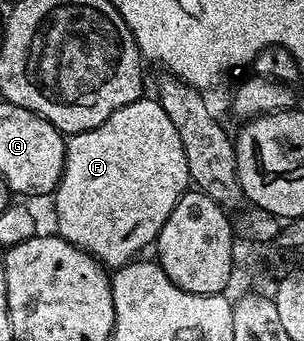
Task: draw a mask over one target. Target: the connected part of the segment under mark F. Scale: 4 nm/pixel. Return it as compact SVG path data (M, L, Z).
M139 98L133 101L132 104L117 109L103 124L97 125L97 129L89 129L70 136L66 140L67 148L65 149L63 172L59 178L59 184L53 192L53 200L55 199L55 223L59 226L57 228L59 238L69 241L77 249L89 253L97 262L102 263L108 269L124 267L125 264L132 262L140 253L146 252L143 250L146 247L148 250L155 240L158 239L161 229L165 225L165 221L169 221L169 213L173 213L177 201L181 201L183 194L192 186L189 165L185 161L185 145L181 145L181 137L177 133L176 127L173 126L173 121L169 121L169 113L165 113L165 109L159 104L158 98L150 98Z

